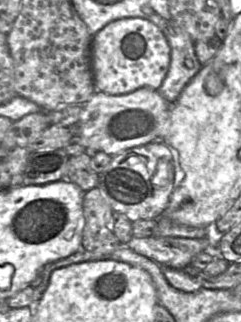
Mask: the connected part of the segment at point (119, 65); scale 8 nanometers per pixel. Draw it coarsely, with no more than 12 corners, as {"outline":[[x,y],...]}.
{"outline":[[143,18],[91,40],[96,91],[158,90],[171,63],[164,33]]}

